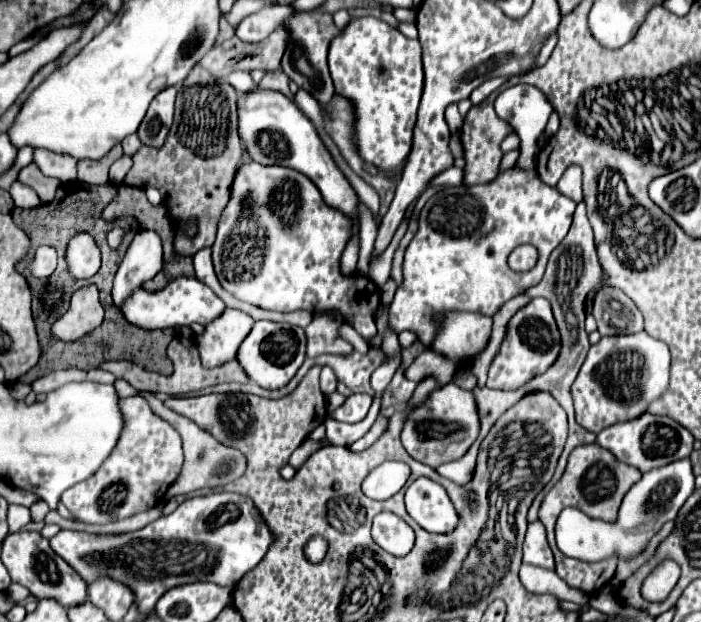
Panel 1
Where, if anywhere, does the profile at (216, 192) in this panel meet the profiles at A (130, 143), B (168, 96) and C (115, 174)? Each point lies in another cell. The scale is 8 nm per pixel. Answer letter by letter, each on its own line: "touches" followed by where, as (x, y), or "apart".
A: touches (136, 150)
B: touches (170, 126)
C: touches (128, 170)

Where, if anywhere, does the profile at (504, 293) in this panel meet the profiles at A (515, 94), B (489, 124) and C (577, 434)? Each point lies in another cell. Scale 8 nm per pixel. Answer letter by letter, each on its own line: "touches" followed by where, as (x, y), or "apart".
A: touches (525, 168)
B: touches (482, 184)
C: touches (563, 237)

